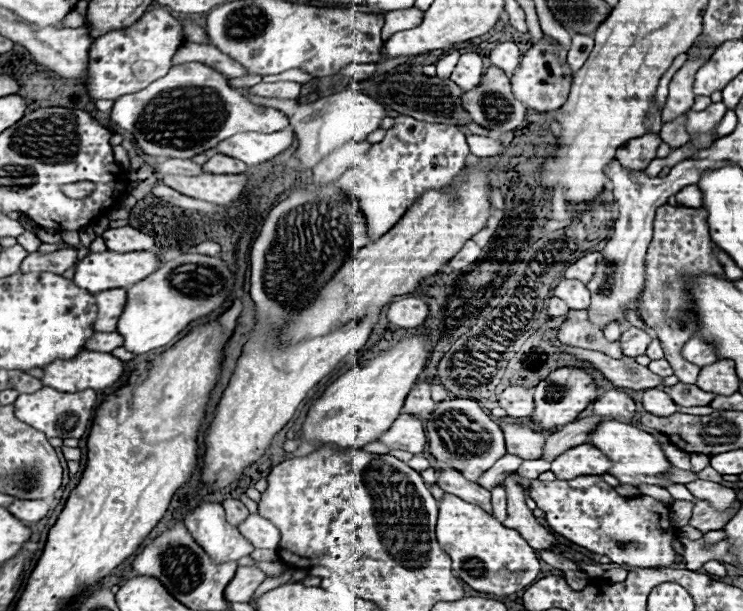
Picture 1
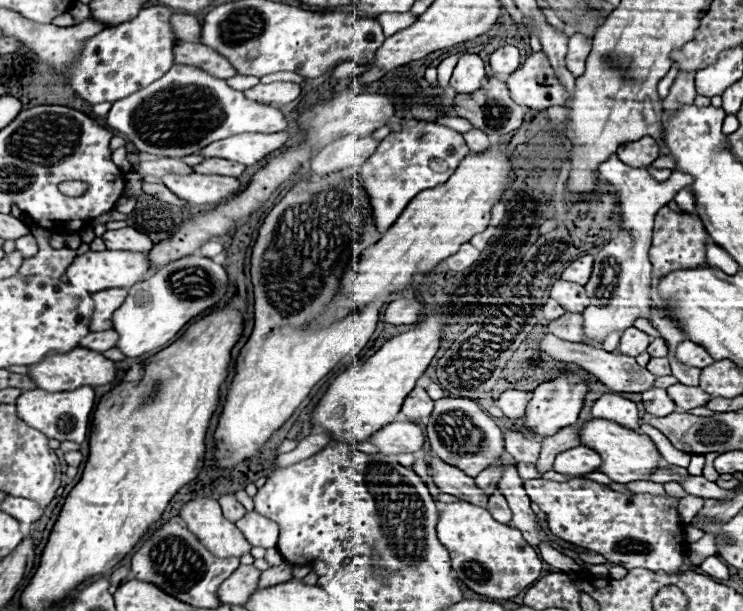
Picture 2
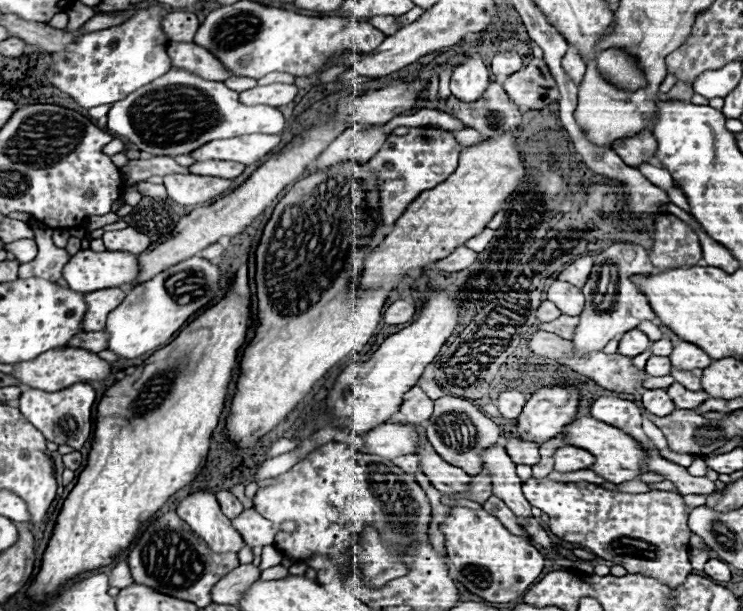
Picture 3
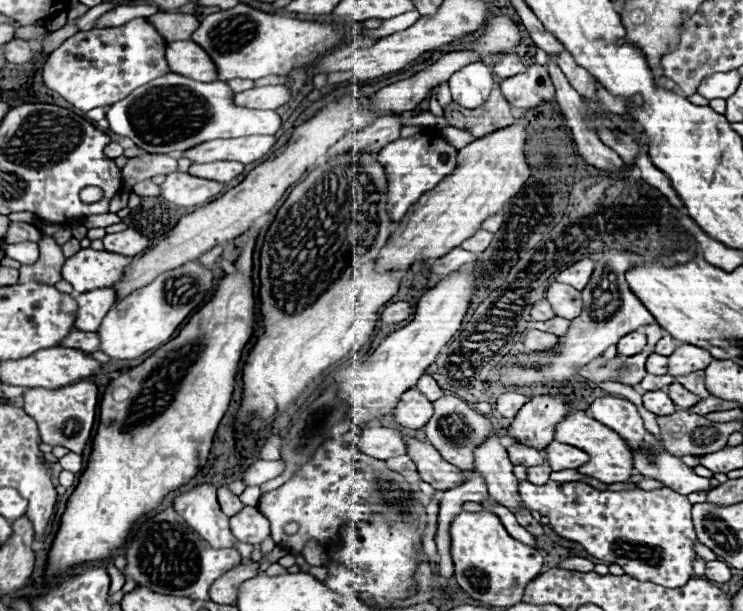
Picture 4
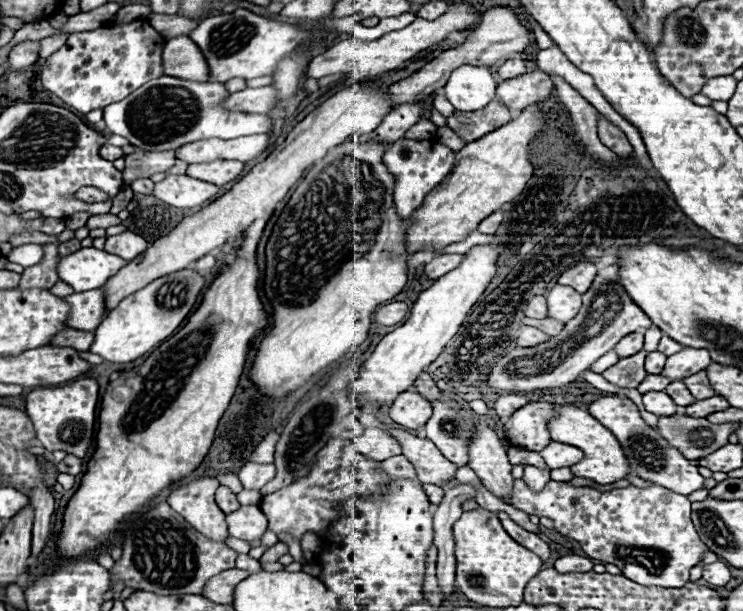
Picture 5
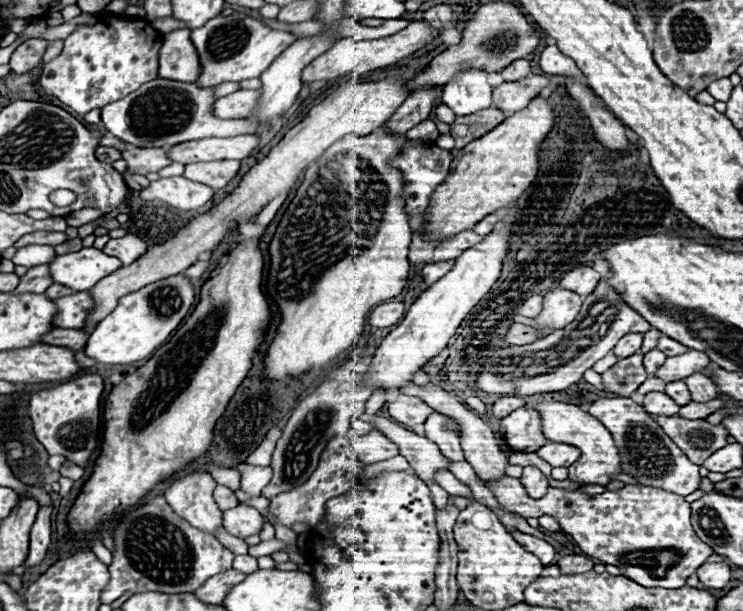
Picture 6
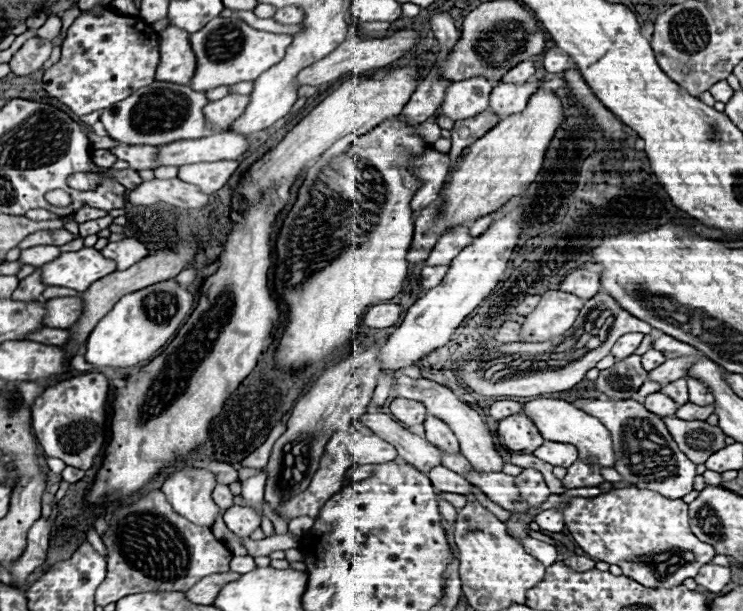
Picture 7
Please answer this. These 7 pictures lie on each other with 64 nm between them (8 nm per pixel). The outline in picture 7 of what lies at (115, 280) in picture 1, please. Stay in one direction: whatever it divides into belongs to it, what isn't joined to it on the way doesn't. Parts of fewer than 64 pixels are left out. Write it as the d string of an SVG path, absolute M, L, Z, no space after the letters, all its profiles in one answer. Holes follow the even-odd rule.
M82 248L78 252L62 252L56 260L40 266L40 270L46 286L64 286L84 292L92 282L112 274L116 264L94 248Z

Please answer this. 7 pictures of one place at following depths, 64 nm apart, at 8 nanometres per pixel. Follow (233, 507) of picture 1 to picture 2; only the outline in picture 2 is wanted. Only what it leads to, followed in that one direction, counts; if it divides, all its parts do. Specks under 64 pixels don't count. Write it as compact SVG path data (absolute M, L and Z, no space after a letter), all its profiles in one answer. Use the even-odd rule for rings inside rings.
M224 494L224 496L218 498L218 502L220 502L220 506L222 506L222 514L224 514L230 522L236 522L236 520L240 520L240 518L246 514L244 506L234 498L234 494Z

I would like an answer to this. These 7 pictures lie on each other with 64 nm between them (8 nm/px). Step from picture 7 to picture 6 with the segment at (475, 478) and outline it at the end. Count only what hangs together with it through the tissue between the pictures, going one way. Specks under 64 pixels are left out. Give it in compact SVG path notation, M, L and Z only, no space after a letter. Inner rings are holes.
M502 476L492 482L482 482L498 500L500 506L504 506L508 512L520 514L524 518L538 518L542 514L550 514L558 520L562 532L570 534L574 542L582 548L584 554L598 558L604 564L614 564L622 570L624 576L638 582L646 588L678 588L686 584L686 578L690 578L714 552L708 544L700 542L700 538L694 534L690 526L690 504L682 496L674 496L664 490L656 490L650 486L624 486L614 492L604 492L596 496L588 496L582 492L570 492L570 490L556 490L548 488L548 494L540 500L528 498L518 478Z

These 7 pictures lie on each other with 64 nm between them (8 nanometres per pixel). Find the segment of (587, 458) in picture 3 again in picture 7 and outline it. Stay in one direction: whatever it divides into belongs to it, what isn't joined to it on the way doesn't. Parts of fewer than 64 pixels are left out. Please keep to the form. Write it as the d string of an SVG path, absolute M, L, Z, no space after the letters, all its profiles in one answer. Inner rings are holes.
M544 440L544 444L536 448L534 456L548 462L548 464L552 464L552 466L570 468L572 462L578 460L578 450L572 444L560 444L560 442Z

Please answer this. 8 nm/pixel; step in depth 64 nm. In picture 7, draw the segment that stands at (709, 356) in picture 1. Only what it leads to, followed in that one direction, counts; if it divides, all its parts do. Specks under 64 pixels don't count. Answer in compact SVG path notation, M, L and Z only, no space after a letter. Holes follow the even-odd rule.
M676 358L676 360L666 360L664 364L660 364L658 368L648 372L648 380L658 382L660 386L666 386L668 382L674 382L676 378L684 378L688 364L692 362L692 358Z

